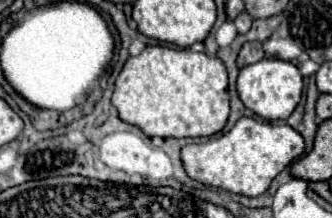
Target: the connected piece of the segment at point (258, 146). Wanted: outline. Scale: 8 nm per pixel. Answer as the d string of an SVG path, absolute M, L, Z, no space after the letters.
M243 116L227 134L203 140L199 144L187 144L181 150L187 174L201 184L225 188L245 196L259 196L267 192L271 180L305 152L303 136L295 128L284 122L273 123L255 116Z

